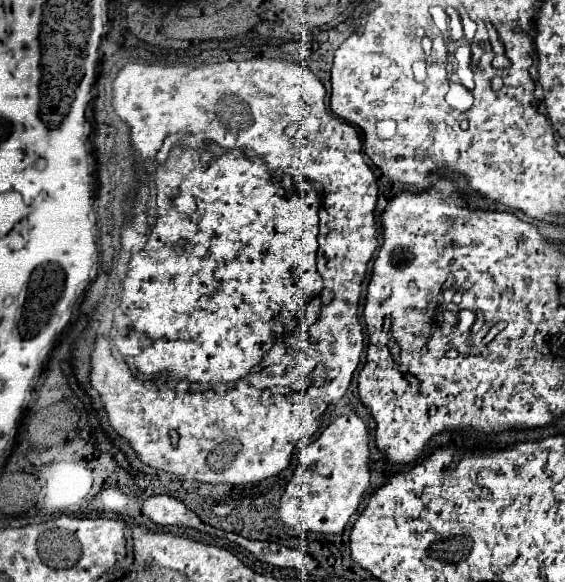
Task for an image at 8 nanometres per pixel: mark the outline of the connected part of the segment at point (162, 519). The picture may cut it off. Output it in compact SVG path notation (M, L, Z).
M148 497L142 505L142 513L158 525L182 525L212 533L214 529L198 519L182 501L174 497Z

